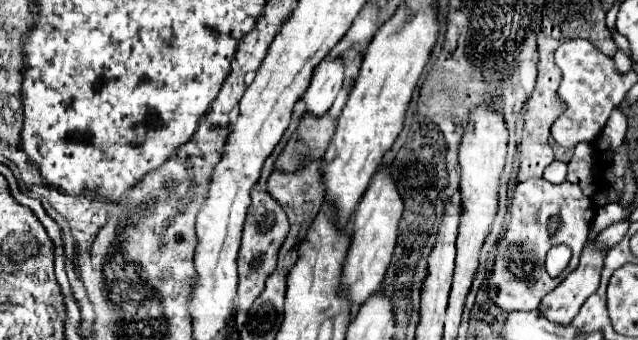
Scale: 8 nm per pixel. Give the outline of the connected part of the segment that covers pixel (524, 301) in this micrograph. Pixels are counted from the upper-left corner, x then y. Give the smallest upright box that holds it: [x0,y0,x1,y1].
[485,178,595,312]

